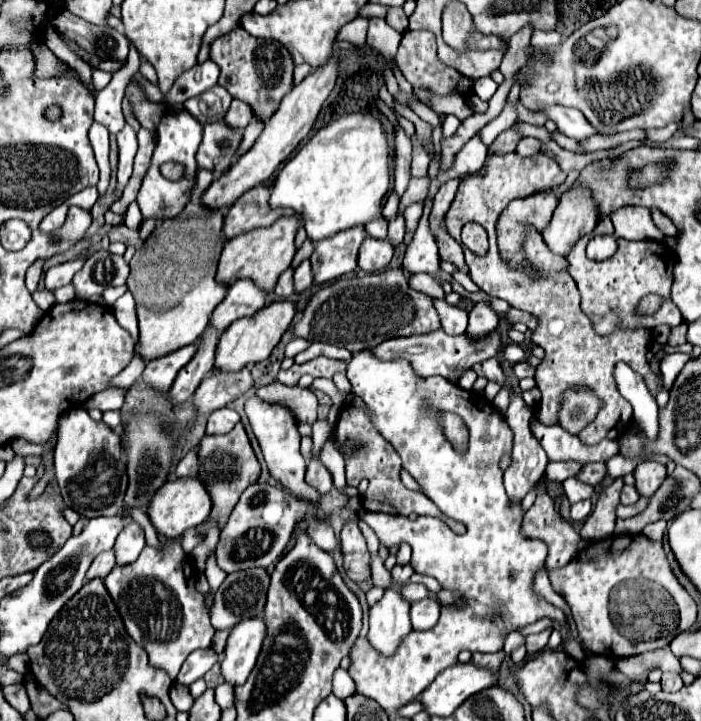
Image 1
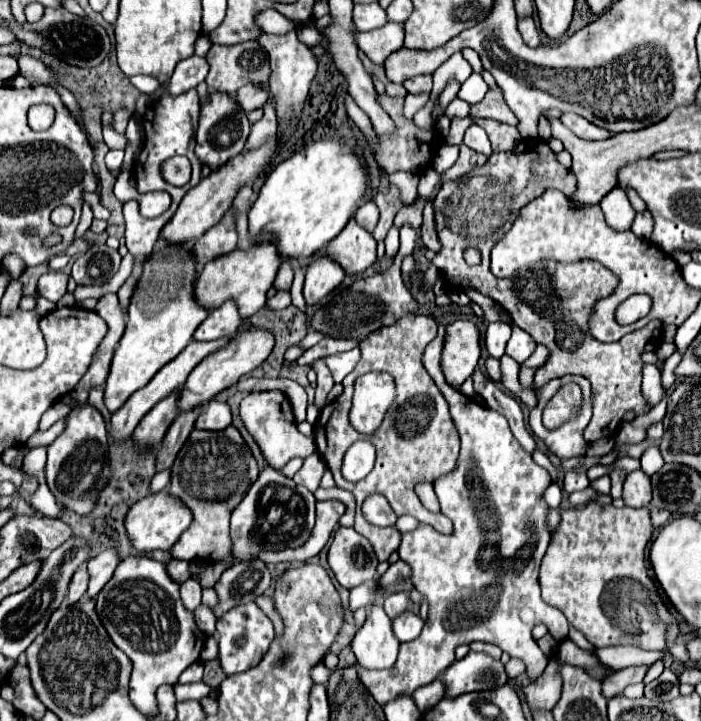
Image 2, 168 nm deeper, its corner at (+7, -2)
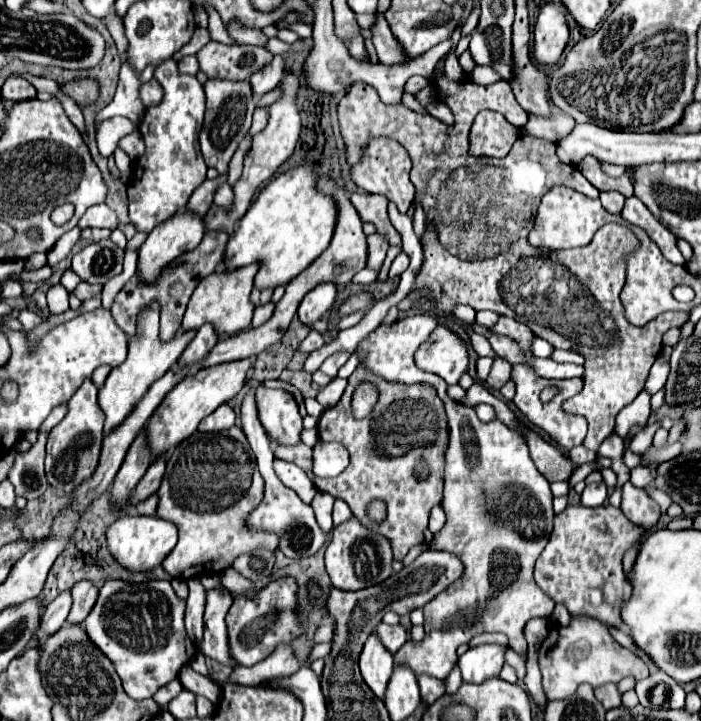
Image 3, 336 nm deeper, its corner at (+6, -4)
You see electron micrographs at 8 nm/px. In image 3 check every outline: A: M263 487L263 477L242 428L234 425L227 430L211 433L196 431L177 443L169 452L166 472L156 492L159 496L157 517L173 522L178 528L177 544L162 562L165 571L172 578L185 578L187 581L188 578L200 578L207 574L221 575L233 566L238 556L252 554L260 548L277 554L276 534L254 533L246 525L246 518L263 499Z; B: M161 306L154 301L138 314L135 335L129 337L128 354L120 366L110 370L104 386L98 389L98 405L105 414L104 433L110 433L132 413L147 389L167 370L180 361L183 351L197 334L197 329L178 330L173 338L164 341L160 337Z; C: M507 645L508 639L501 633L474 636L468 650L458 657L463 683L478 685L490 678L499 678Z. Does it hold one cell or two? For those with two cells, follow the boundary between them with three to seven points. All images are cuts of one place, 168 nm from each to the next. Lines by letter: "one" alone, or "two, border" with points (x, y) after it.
A: one
B: one
C: two, border (506, 646), (498, 643), (482, 643), (468, 648)

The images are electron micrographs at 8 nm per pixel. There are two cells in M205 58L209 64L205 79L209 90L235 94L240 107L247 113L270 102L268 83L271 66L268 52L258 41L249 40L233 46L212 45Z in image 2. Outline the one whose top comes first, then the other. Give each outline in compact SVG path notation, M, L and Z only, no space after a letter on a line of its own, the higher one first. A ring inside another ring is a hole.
M249 40L233 46L212 45L205 55L209 64L209 72L205 82L209 90L235 94L246 84L269 83L271 66L268 52L258 41Z
M246 84L235 92L237 101L240 107L245 112L249 113L259 108L262 108L270 102L269 85L265 84Z

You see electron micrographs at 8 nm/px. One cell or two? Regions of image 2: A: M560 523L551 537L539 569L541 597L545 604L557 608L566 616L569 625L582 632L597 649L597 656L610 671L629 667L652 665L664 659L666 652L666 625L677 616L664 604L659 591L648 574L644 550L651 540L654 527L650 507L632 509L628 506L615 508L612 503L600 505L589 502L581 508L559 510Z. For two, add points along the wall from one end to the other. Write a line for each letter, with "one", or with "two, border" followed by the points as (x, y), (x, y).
A: two, border (597, 649), (609, 645), (629, 644), (646, 650), (664, 652)

